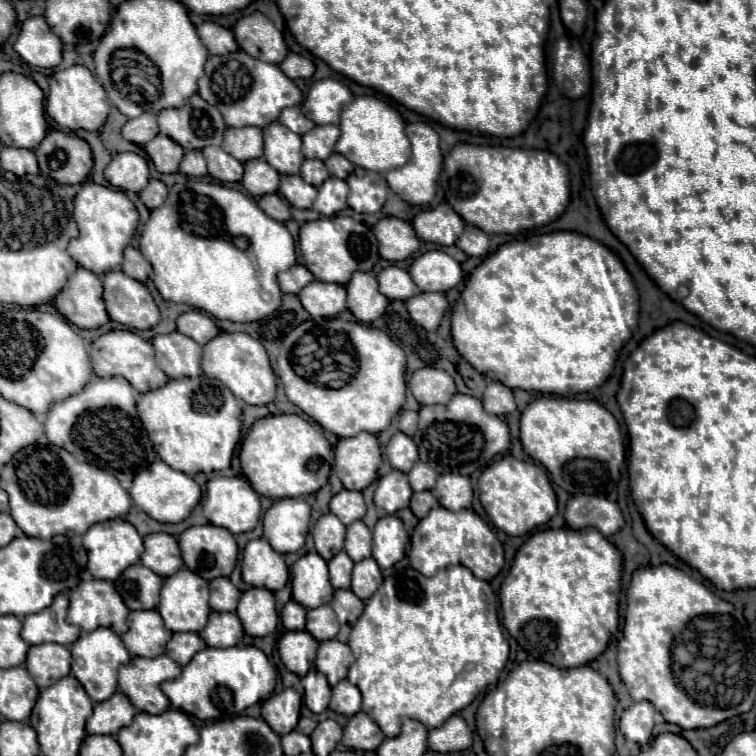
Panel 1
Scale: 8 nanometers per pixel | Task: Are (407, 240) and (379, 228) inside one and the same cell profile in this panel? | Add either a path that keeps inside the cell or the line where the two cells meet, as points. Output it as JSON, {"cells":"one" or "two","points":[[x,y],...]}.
{"cells":"one","points":[[405,240]]}

